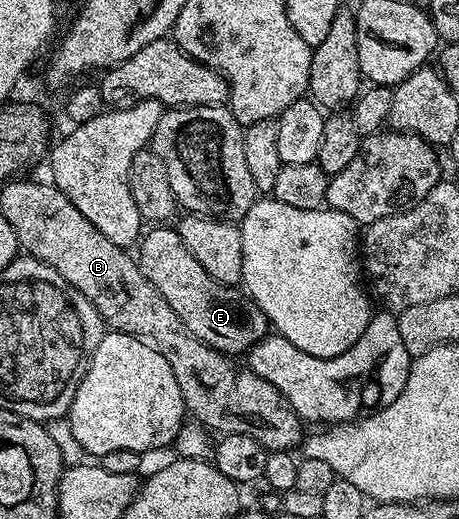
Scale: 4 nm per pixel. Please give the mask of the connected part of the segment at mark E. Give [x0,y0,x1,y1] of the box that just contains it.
[137,225,269,353]

